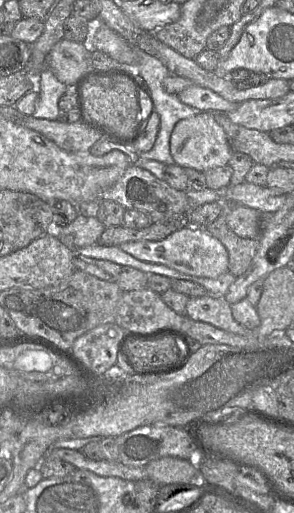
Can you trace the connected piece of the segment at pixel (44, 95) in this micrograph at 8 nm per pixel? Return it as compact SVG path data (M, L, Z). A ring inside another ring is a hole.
M50 69L43 70L38 83L39 97L32 116L38 119L57 120L59 114L58 101L68 88L56 78Z

